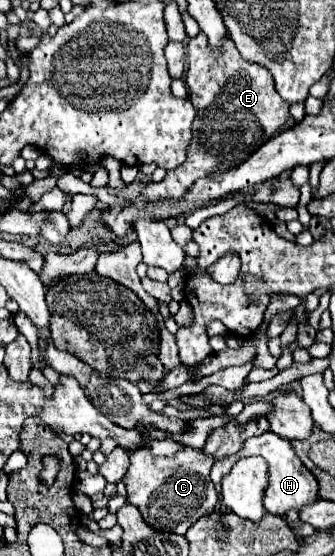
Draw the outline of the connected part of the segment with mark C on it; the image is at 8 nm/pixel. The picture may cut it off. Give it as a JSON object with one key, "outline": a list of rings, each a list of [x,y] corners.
{"outline":[[[183,447],[175,457],[155,457],[149,449],[139,449],[131,455],[131,465],[123,477],[127,487],[127,501],[133,503],[147,525],[159,531],[185,535],[187,529],[215,509],[215,485],[209,479],[213,457],[203,449]]]}

